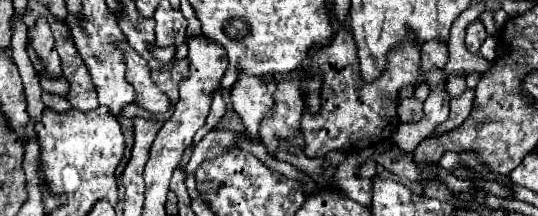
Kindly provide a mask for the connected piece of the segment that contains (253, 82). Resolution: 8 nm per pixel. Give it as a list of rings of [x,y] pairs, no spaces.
[[[238,69],[238,81],[232,87],[230,101],[234,105],[234,111],[242,117],[242,123],[246,125],[244,133],[258,141],[258,123],[274,107],[268,85],[264,85],[260,77]]]

